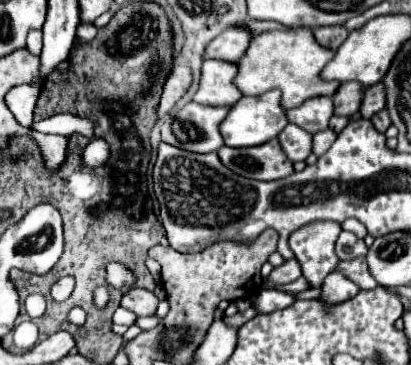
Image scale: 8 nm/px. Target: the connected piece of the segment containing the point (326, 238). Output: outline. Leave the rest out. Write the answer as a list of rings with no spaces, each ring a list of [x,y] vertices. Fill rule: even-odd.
[[[313,222],[289,238],[289,246],[311,286],[321,286],[325,276],[341,262],[335,254],[339,232],[341,226],[335,222]]]

